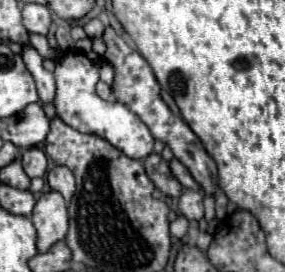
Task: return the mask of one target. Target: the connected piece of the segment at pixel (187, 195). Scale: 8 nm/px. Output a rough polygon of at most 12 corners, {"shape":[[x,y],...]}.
{"shape":[[194,190],[180,196],[180,212],[188,220],[204,218],[204,196]]}

